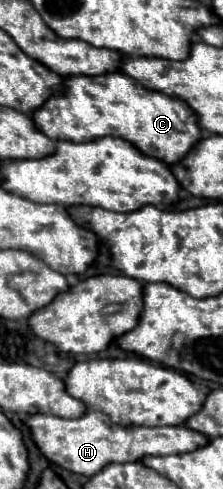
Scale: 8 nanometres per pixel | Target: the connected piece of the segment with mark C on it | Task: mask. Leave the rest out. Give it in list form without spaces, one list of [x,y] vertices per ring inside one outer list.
[[[107,73],[101,77],[85,77],[85,75],[69,77],[65,81],[65,91],[59,97],[51,97],[41,109],[37,109],[33,115],[33,121],[47,137],[51,137],[55,141],[67,139],[67,141],[75,141],[75,143],[85,143],[85,141],[93,141],[93,139],[107,137],[107,135],[121,137],[121,139],[133,143],[145,155],[159,157],[161,161],[165,161],[169,165],[183,159],[183,155],[187,155],[195,147],[195,143],[201,141],[199,117],[183,99],[145,89],[143,85],[139,85],[135,79],[131,79],[125,73]]]

